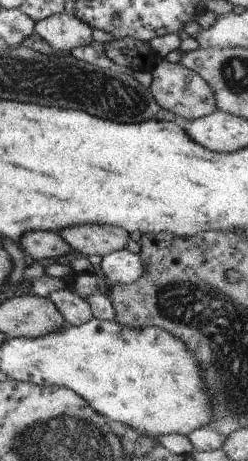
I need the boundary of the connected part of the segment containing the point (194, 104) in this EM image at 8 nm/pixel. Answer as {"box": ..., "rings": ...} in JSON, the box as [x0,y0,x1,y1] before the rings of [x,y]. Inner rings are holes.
{"box":[149,57,218,122],"rings":[[[160,57],[150,66],[150,71],[153,80],[149,88],[156,103],[175,113],[178,121],[192,122],[195,119],[210,115],[218,109],[213,87],[210,87],[210,84],[197,71],[192,71],[185,65],[171,63]]]}

